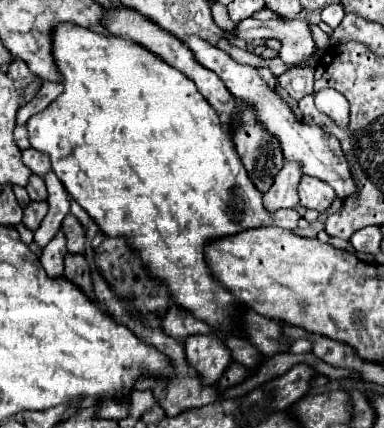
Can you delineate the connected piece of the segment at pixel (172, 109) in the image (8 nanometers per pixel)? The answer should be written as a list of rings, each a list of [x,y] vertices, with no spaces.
[[[60,22],[58,26],[54,26],[52,30],[52,56],[56,62],[56,68],[62,76],[62,86],[64,92],[50,104],[46,106],[42,112],[34,114],[28,122],[28,136],[30,136],[30,146],[46,152],[52,160],[52,170],[54,174],[62,180],[64,188],[70,192],[70,196],[94,218],[94,222],[100,226],[100,230],[106,236],[128,236],[130,246],[134,246],[142,258],[142,262],[148,266],[150,274],[156,278],[164,278],[172,298],[178,306],[190,310],[196,318],[204,320],[204,322],[212,322],[218,328],[224,328],[224,322],[230,324],[238,314],[238,306],[242,306],[240,300],[236,300],[226,288],[222,288],[218,282],[214,282],[214,278],[210,276],[210,270],[204,262],[204,244],[208,240],[220,238],[220,236],[230,236],[248,228],[256,228],[256,226],[280,226],[286,230],[296,230],[298,228],[298,220],[300,214],[294,208],[288,208],[286,212],[276,212],[274,216],[268,214],[262,206],[262,192],[252,184],[252,180],[246,174],[246,168],[242,166],[242,160],[238,158],[238,152],[234,150],[234,168],[232,168],[232,160],[230,158],[230,148],[232,148],[232,138],[228,132],[224,132],[222,124],[218,122],[218,114],[214,114],[214,108],[210,106],[210,102],[206,102],[206,98],[202,98],[202,94],[198,94],[198,88],[194,86],[194,82],[190,82],[190,78],[182,76],[178,70],[174,70],[170,64],[164,64],[162,60],[156,58],[156,54],[150,54],[150,50],[144,50],[144,46],[138,46],[136,42],[128,42],[124,38],[118,38],[118,34],[98,34],[94,30],[86,30],[78,24],[72,22]]]

